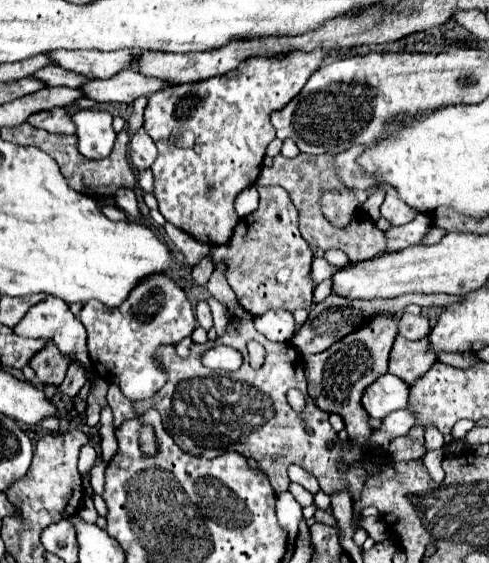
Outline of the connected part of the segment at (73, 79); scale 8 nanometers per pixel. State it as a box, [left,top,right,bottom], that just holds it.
[35,66,89,88]

